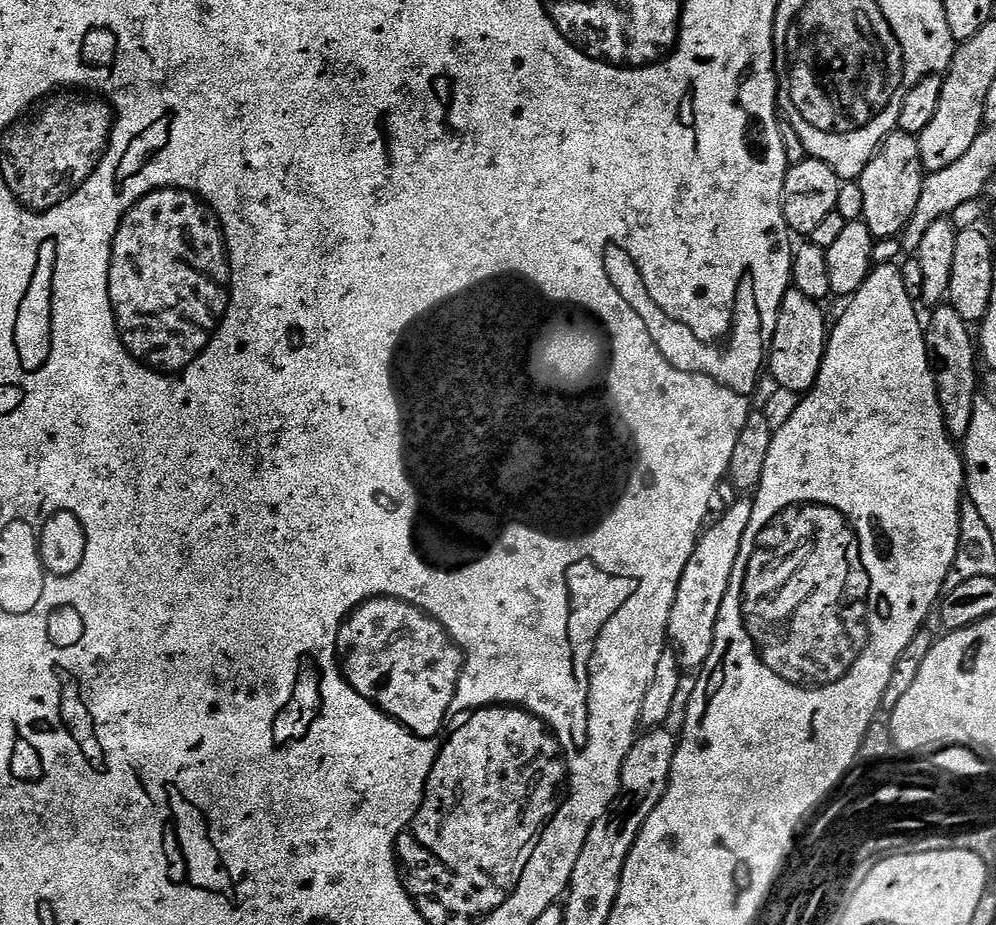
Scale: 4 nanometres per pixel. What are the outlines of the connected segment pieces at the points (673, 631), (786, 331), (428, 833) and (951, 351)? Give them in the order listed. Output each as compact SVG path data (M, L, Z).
M737 498L733 501L728 511L717 515L701 532L694 554L690 554L686 562L668 619L668 640L680 658L681 669L703 668L706 658L710 658L710 650L714 650L718 614L730 586L730 574L734 574L734 562L738 562L738 550L742 550L742 538L746 538L746 526L750 526L751 513L751 499Z
M795 286L789 287L782 298L776 329L766 353L766 368L769 373L772 371L776 388L806 394L816 385L830 335L829 321L824 321L824 312L820 308L823 307L817 301L806 298L806 294L799 292Z
M493 706L491 708L477 707L475 711L472 717L469 715L463 721L465 724L452 737L449 735L443 741L444 756L440 756L440 764L436 764L436 772L432 772L432 784L428 784L428 804L424 804L424 812L420 814L420 821L416 823L416 832L420 832L420 840L424 840L428 848L436 848L436 852L440 852L440 856L444 856L448 864L453 866L461 862L475 864L483 873L489 873L495 877L496 881L516 887L520 879L512 876L512 872L516 872L516 860L520 857L520 848L524 848L524 844L532 840L532 832L536 832L536 828L540 828L540 824L548 820L548 812L556 808L556 784L560 784L560 756L556 756L556 744L552 744L552 736L548 736L548 732L544 732L544 728L540 728L540 724L532 720L532 714L525 708Z
M950 304L937 305L931 312L933 314L924 326L924 341L935 380L939 408L943 412L943 421L946 422L949 436L955 440L963 440L969 432L970 419L973 418L974 406L978 402L978 350L973 333L971 336L968 330L969 323Z

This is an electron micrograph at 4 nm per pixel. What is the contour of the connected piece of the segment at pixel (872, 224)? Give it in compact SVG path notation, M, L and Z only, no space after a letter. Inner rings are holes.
M899 130L890 133L870 158L858 181L862 190L862 219L873 237L896 238L907 229L916 213L918 198L922 198L925 175L919 139Z

